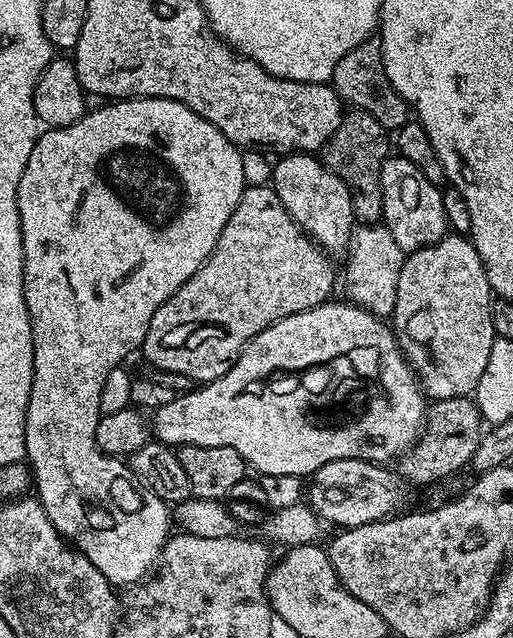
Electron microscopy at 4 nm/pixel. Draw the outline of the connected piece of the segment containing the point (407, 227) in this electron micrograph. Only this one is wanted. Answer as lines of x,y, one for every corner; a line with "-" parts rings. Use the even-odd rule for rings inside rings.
387,157
382,166
382,196
384,209
382,218
384,226
396,237
396,245
400,245
403,253
419,251
436,241
445,239
448,234
444,217
444,201
442,191
412,161
401,157

